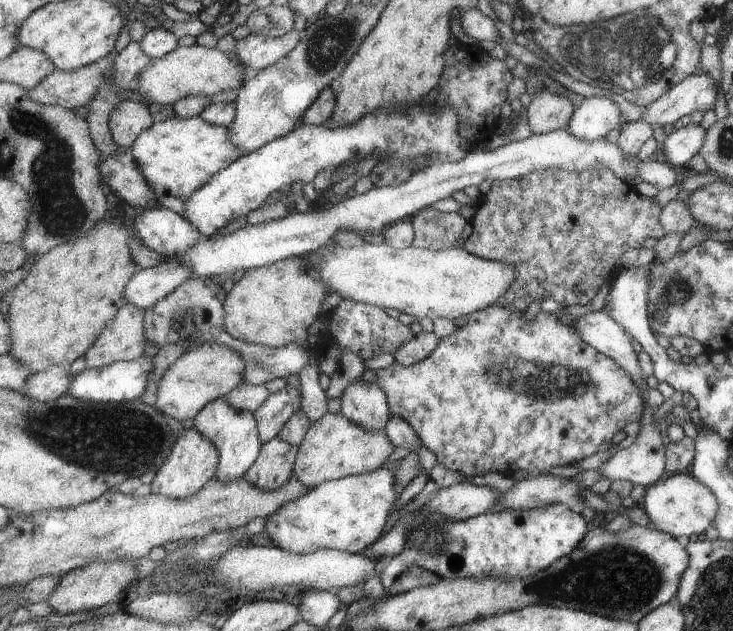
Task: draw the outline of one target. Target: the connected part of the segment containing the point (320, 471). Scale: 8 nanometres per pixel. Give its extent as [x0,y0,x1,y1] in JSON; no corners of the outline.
[292,412,393,489]

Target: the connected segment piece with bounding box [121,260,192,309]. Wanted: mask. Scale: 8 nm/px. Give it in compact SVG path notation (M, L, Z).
M176 261L159 263L149 269L140 269L125 286L121 298L139 309L149 309L161 298L170 294L181 281L191 277L188 267Z

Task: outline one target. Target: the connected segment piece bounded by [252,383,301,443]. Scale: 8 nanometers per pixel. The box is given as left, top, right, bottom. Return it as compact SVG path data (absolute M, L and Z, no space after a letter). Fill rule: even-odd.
M289 383L285 388L269 394L261 405L256 407L252 416L260 430L260 442L265 443L280 433L280 429L300 410L300 390L291 387Z

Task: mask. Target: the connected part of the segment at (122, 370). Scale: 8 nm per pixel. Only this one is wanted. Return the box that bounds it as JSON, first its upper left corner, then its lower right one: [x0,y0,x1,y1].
[66,356,152,403]

